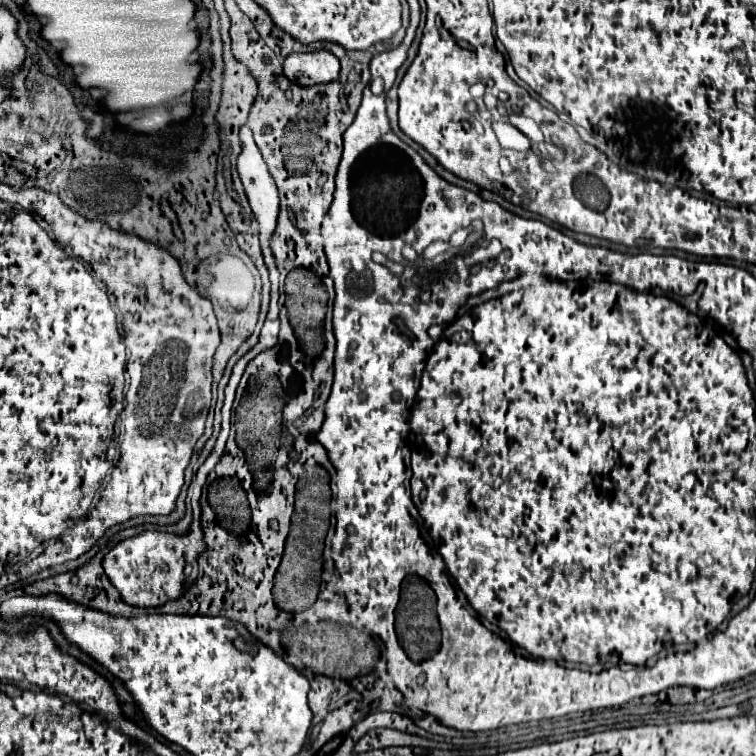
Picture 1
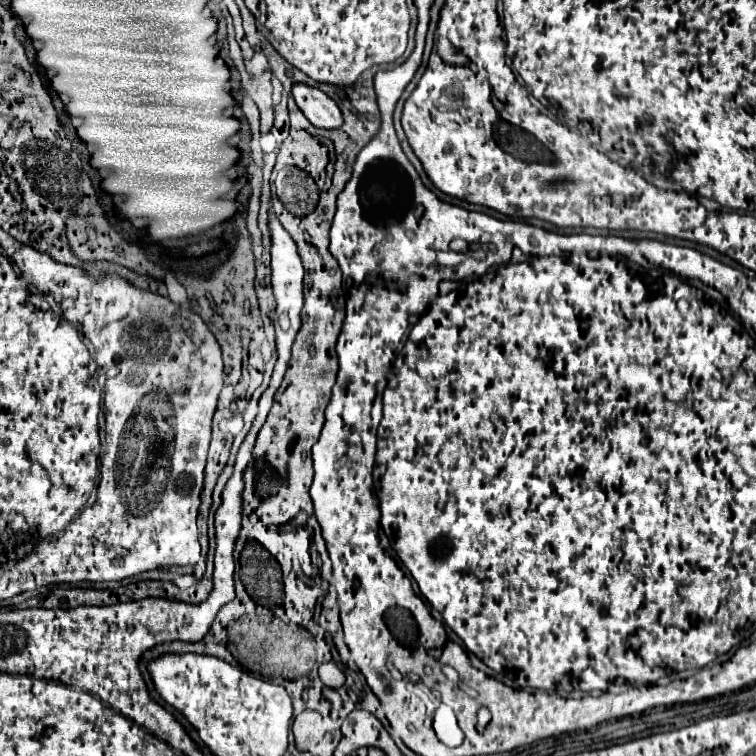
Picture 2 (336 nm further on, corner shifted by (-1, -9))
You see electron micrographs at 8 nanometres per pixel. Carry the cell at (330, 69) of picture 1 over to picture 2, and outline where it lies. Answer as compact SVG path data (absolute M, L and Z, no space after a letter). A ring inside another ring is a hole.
M296 82L292 84L292 96L304 116L318 128L340 128L342 112L338 104L320 88Z

